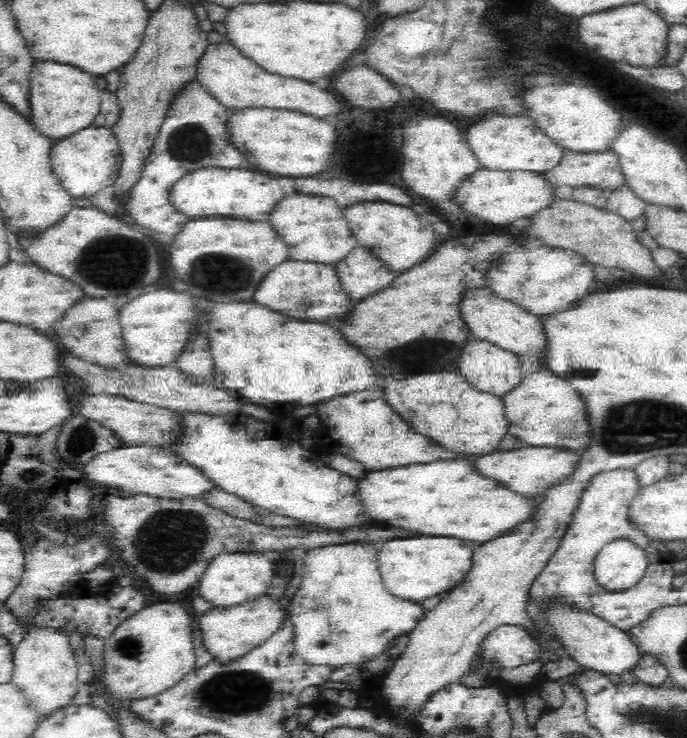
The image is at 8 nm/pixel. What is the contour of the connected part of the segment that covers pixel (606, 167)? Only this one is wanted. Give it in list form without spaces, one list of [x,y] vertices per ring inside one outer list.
[[[562,150],[560,163],[542,173],[546,183],[570,188],[598,187],[610,194],[624,185],[620,166],[611,152],[575,152]]]

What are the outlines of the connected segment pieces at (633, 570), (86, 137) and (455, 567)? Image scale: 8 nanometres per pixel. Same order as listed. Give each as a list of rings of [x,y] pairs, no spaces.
[[[616,539],[595,556],[594,581],[605,591],[623,593],[641,581],[647,567],[644,551],[628,539]]]
[[[89,127],[54,142],[50,154],[51,170],[72,200],[89,198],[116,182],[121,162],[119,157],[120,148],[111,130]]]
[[[419,536],[420,538],[388,540],[377,550],[378,570],[386,590],[392,596],[413,602],[421,602],[430,596],[442,596],[454,588],[470,570],[473,554],[472,550],[460,546],[460,540],[456,538]]]

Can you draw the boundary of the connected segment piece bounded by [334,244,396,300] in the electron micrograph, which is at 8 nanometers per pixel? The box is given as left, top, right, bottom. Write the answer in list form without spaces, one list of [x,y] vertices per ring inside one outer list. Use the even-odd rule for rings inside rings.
[[[356,245],[342,260],[334,265],[344,292],[352,300],[360,300],[368,294],[378,292],[396,278],[364,245]]]

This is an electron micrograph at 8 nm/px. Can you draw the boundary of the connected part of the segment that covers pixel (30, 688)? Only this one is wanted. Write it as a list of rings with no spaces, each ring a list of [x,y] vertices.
[[[32,625],[27,634],[13,652],[14,676],[11,684],[23,692],[27,703],[45,716],[71,704],[77,692],[76,651],[70,646],[70,640],[62,628]]]

